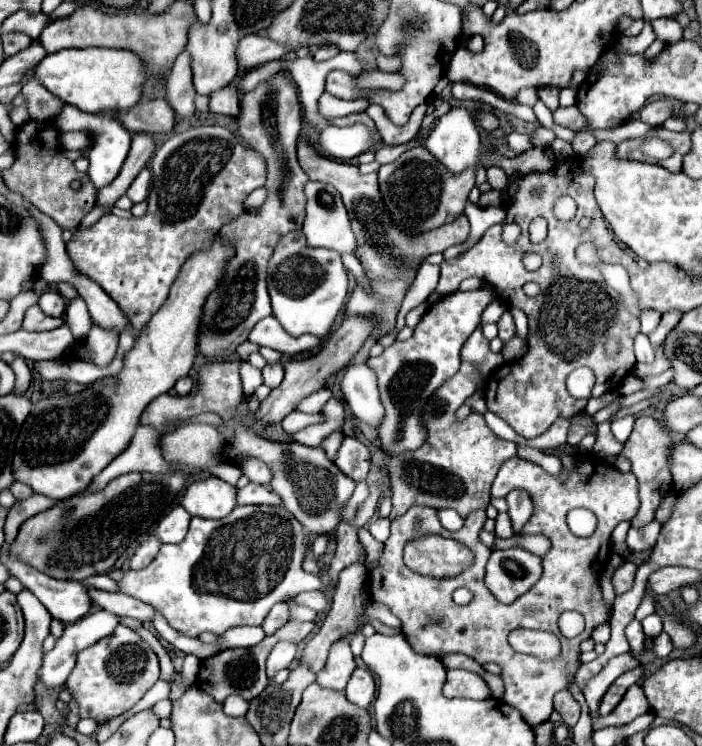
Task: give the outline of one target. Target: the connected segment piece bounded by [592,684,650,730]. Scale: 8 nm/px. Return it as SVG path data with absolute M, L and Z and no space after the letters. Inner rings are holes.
M638 684L630 686L624 700L608 714L608 716L600 716L598 720L594 720L594 730L606 728L606 726L624 726L628 722L632 722L636 716L646 714L650 710L650 704L642 692L642 688Z

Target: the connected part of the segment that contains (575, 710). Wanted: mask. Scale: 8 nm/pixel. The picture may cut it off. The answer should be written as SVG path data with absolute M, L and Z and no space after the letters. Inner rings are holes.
M562 690L554 696L554 708L562 714L562 722L568 724L568 728L572 728L580 718L580 704L568 690Z

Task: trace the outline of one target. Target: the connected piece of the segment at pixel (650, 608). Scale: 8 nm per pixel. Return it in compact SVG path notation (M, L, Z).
M644 594L642 602L640 602L638 610L636 610L636 618L638 618L638 620L644 620L644 618L650 616L650 614L654 614L654 596Z

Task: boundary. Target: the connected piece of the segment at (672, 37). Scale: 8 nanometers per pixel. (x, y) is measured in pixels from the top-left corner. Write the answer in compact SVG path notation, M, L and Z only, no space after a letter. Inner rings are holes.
M674 18L652 20L652 28L656 32L656 38L660 38L664 44L678 42L682 38L682 32L684 32L684 28Z

